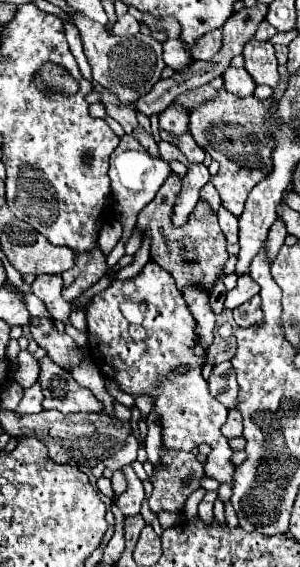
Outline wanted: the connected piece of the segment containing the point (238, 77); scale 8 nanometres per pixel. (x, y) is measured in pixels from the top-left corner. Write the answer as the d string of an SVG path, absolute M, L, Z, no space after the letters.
M229 67L223 75L225 79L225 89L237 97L249 97L253 95L253 89L255 89L255 83L251 79L251 75L241 67L241 69L235 69L235 67Z

